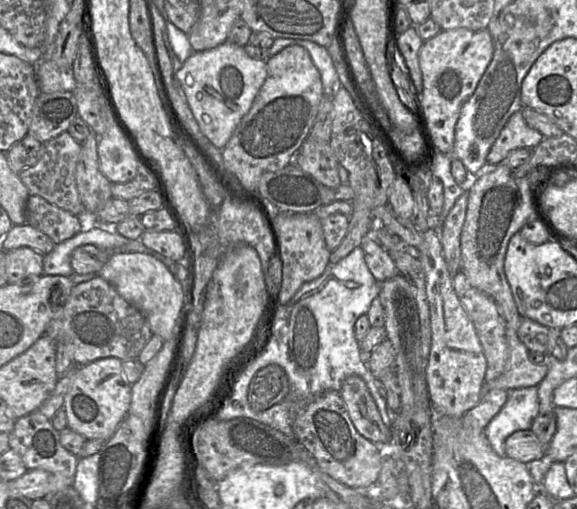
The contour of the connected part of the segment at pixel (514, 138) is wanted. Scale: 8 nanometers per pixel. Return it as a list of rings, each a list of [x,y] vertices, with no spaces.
[[[519,110],[511,115],[493,143],[487,155],[486,164],[505,163],[505,159],[514,150],[525,147],[534,149],[543,139],[544,136],[539,131],[526,123],[522,110]]]

